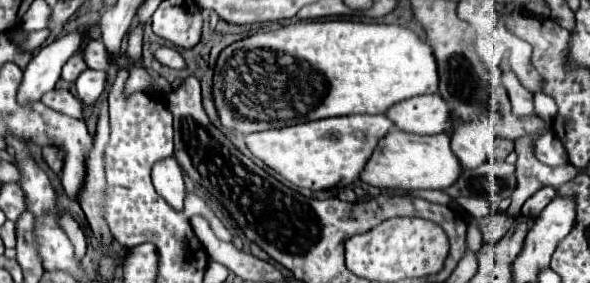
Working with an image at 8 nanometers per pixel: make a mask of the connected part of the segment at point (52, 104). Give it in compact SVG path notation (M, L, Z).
M55 90L53 94L45 94L45 98L41 98L41 102L47 104L49 108L53 108L55 112L63 112L73 118L83 116L83 104L69 90Z

